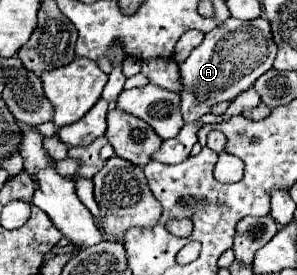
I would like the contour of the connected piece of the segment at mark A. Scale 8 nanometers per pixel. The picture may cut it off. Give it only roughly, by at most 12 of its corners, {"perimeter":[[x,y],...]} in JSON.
{"perimeter":[[228,18],[180,62],[184,122],[272,68],[266,18]]}

